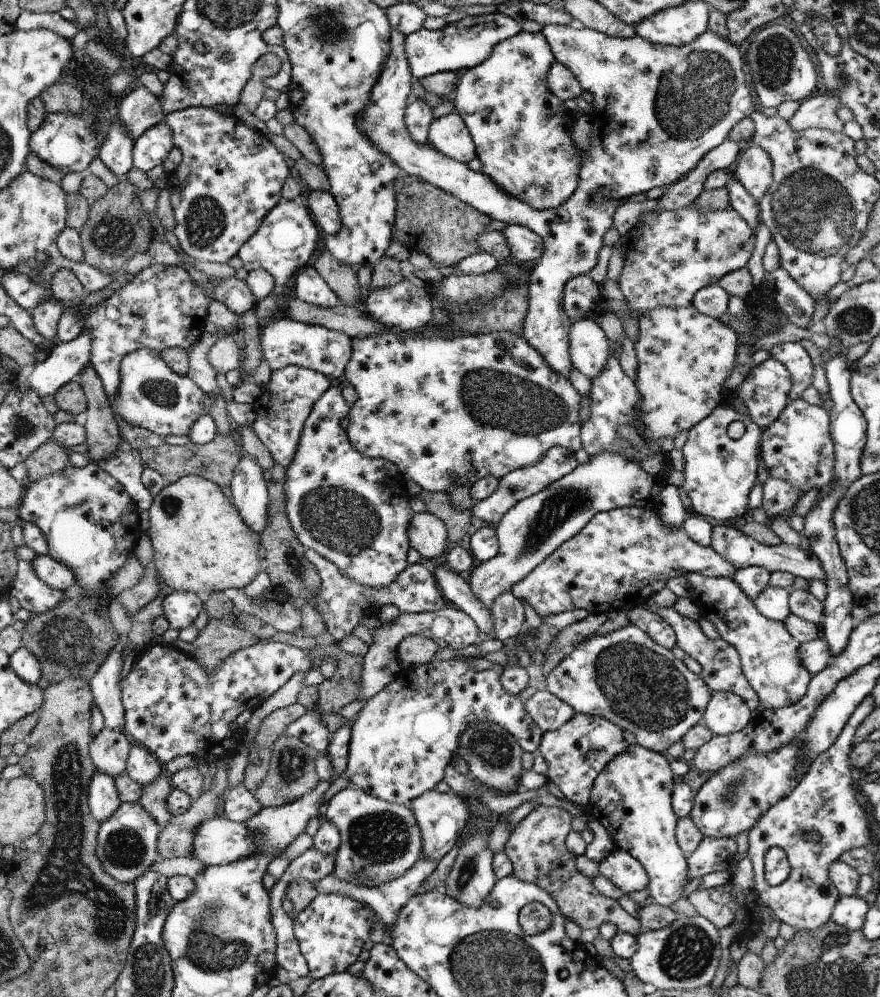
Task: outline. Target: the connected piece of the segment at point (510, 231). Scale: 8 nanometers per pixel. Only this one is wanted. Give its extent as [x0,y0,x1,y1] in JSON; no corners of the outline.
[501,225,544,262]

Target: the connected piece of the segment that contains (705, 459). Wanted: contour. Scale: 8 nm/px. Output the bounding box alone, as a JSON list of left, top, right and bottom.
[681,406,762,524]

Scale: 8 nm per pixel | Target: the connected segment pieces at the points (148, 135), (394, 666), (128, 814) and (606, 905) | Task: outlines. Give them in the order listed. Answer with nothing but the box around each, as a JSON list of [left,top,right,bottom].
[[133,122,174,172],[357,606,481,700],[97,802,161,883],[504,805,641,937]]

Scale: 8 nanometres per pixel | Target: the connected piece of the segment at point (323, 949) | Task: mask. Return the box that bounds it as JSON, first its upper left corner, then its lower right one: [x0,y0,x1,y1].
[293,894,379,980]

